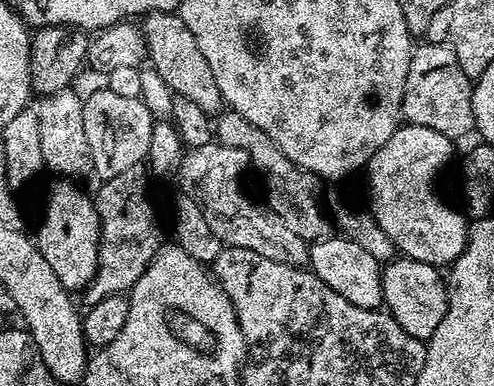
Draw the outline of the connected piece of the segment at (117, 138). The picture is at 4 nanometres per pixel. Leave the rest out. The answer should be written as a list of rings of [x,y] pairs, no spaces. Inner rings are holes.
[[[110,90],[99,91],[94,97],[84,100],[82,125],[86,125],[86,141],[90,141],[90,153],[94,157],[92,169],[97,180],[118,177],[118,173],[149,158],[154,116],[144,102],[143,98],[122,97]]]

